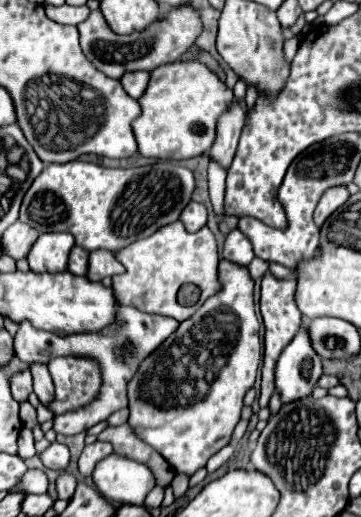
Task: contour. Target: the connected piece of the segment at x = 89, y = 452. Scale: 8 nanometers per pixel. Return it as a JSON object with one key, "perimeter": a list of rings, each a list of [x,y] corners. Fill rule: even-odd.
{"perimeter":[[[96,441],[92,445],[86,445],[80,459],[78,459],[78,467],[80,467],[80,473],[84,477],[92,477],[98,461],[102,461],[106,455],[114,453],[112,445],[110,443],[104,443],[104,441]]]}

